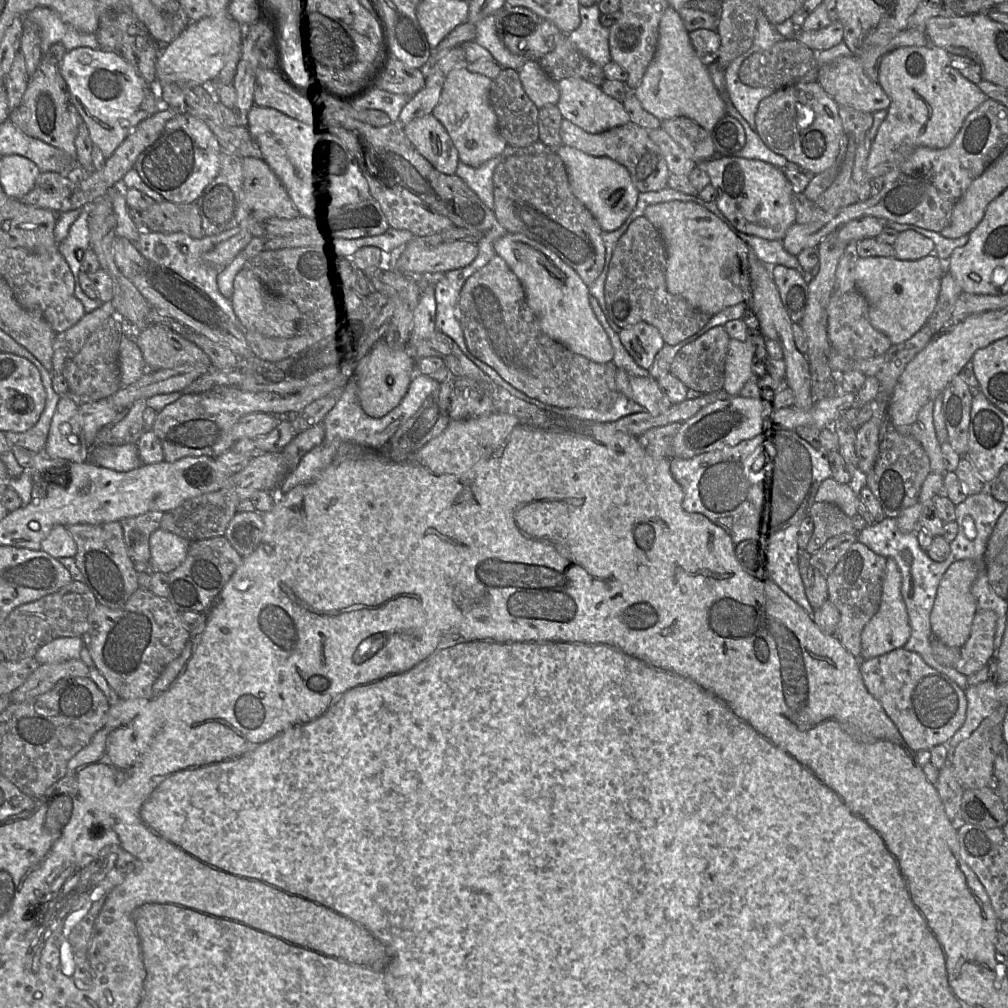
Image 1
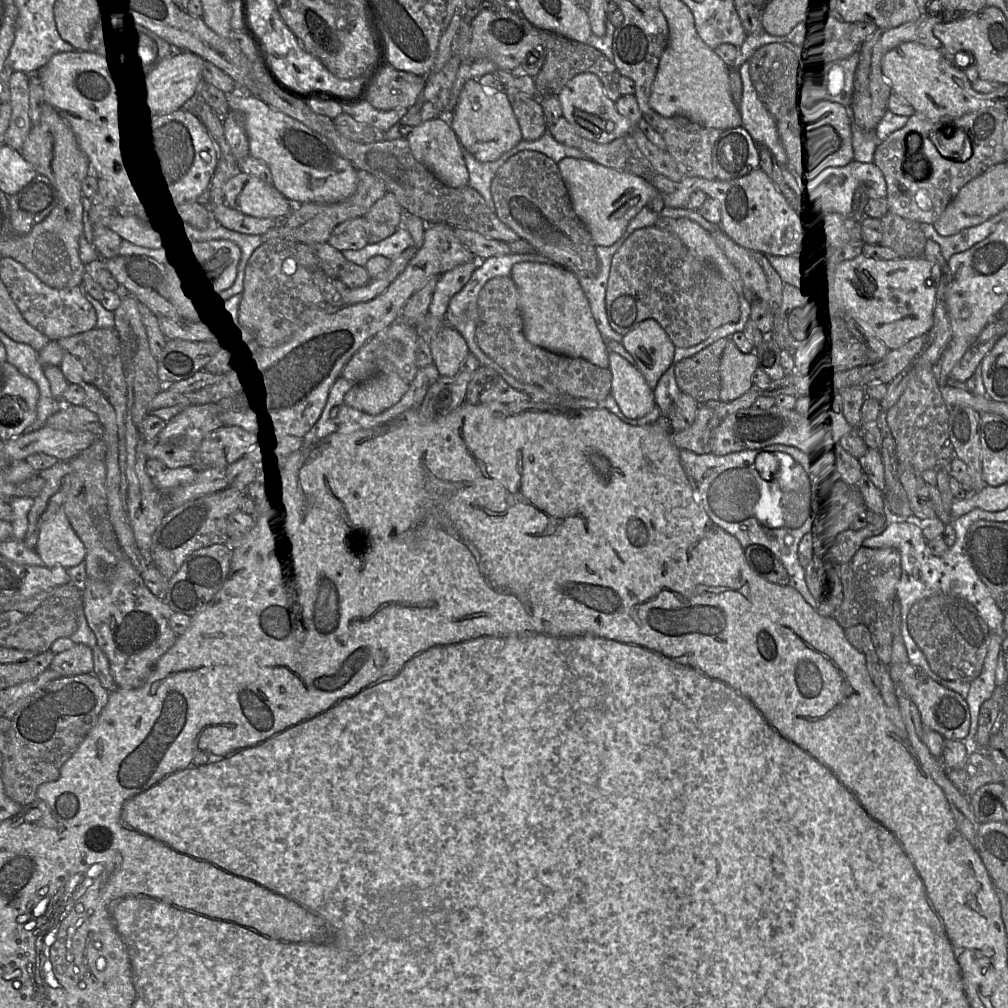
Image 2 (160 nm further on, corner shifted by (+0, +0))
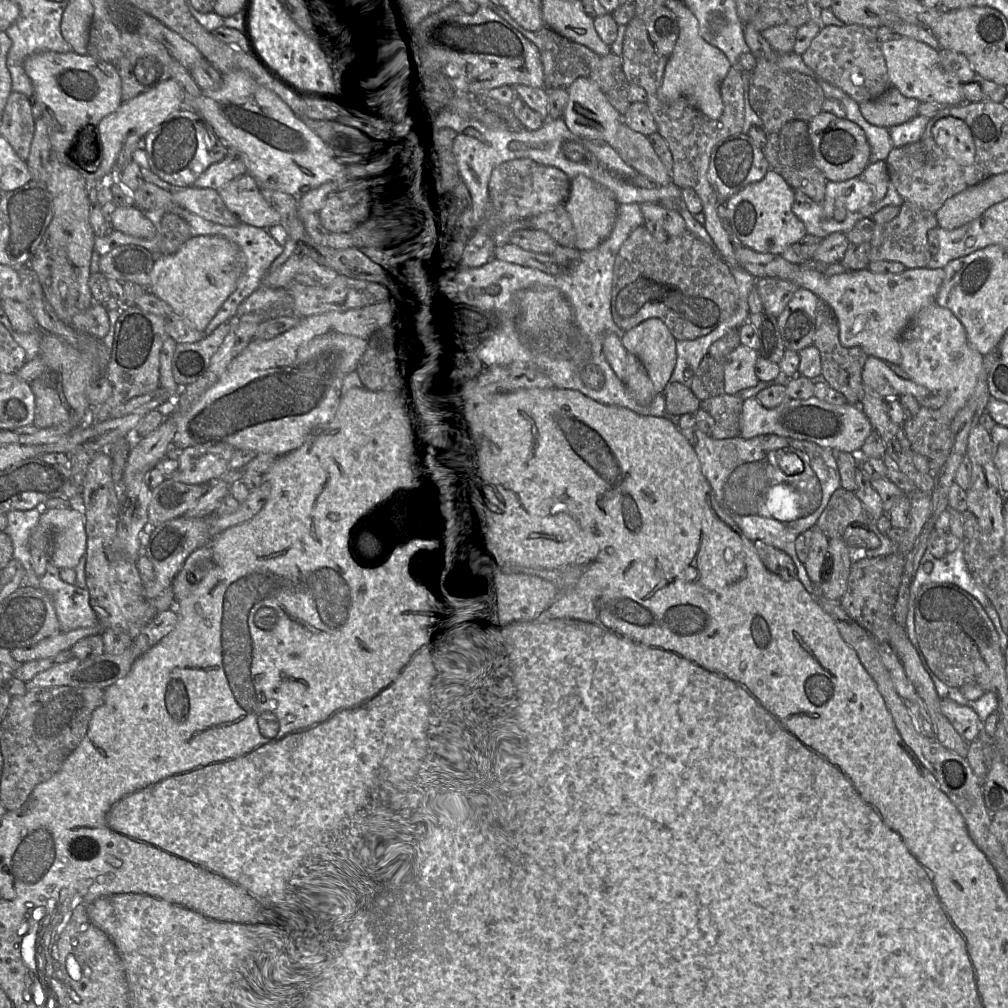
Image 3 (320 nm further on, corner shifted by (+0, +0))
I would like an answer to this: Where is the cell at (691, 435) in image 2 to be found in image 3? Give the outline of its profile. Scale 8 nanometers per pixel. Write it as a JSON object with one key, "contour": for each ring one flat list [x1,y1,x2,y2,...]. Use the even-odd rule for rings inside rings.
{"contour":[[722,394,700,402,700,409,708,412,715,425,711,432,714,439,740,437,740,419,744,400,738,395]]}

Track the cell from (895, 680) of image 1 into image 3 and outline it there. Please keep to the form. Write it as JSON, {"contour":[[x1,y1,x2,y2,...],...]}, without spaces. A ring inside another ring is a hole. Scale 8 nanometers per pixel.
{"contour":[[942,698,940,708,955,730,967,742,974,741,982,734,983,723,972,707,961,705,949,698]]}

